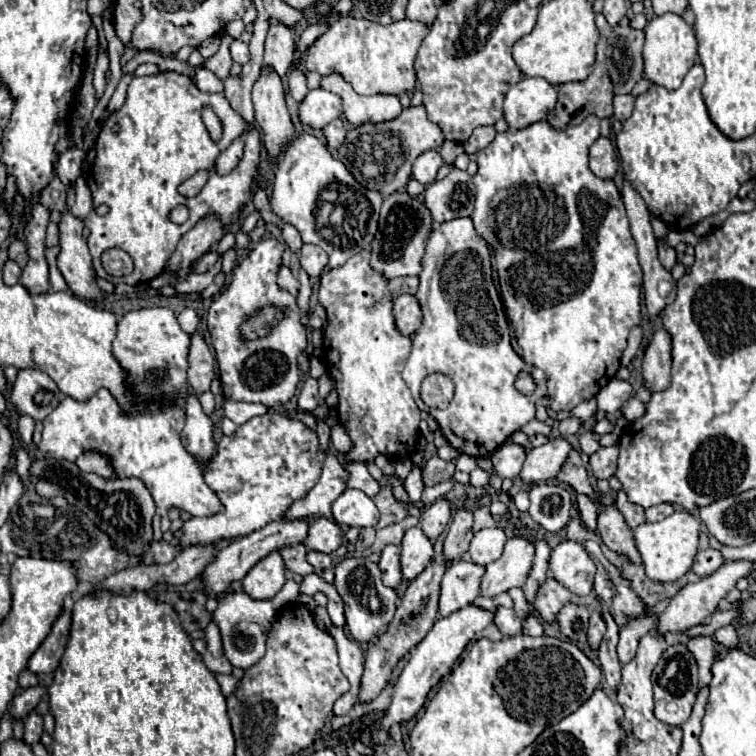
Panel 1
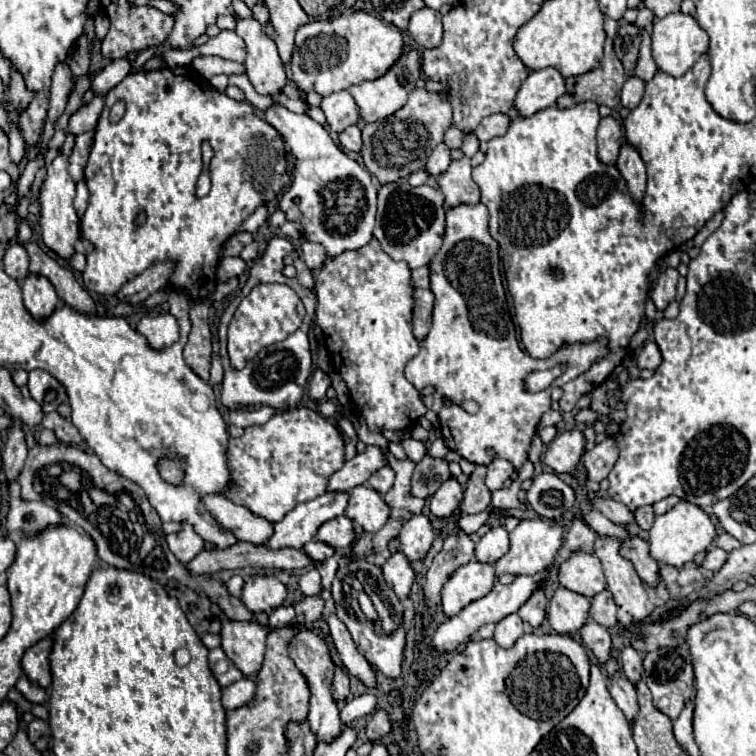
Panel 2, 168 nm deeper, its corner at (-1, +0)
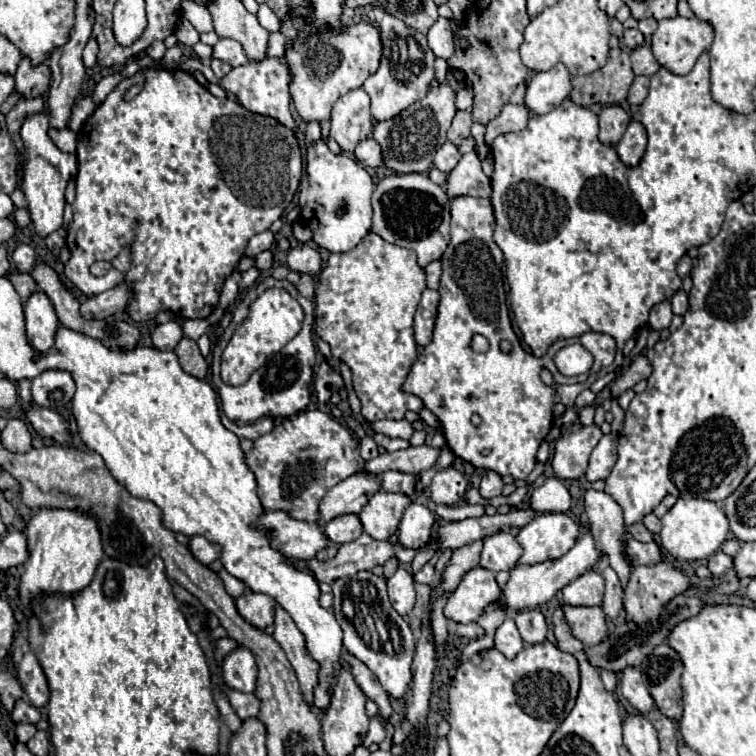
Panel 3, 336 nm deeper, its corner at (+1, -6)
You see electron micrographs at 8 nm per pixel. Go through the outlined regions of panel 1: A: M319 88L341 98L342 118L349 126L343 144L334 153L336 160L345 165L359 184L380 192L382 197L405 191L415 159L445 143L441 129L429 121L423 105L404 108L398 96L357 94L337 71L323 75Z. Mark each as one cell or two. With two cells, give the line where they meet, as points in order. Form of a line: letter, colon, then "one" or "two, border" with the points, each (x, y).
A: two, border (404, 108), (393, 119), (378, 123), (366, 122), (349, 127)

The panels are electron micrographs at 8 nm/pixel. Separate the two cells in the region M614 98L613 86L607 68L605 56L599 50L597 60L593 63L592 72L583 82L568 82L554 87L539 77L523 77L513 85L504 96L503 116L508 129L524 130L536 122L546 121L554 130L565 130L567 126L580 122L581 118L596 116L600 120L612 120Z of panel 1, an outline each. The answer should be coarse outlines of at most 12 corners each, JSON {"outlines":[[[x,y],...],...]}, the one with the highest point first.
{"outlines":[[[599,50],[583,82],[556,87],[554,130],[596,116],[612,120],[613,86]],[[523,77],[504,96],[515,132],[546,121],[557,99],[544,78]]]}

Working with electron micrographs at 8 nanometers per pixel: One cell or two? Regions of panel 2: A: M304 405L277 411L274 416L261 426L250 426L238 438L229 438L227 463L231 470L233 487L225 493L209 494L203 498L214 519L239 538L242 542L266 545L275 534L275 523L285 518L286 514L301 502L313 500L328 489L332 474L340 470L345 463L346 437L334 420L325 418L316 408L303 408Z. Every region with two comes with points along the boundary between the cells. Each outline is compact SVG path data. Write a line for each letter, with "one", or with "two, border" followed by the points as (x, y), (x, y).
A: two, border (225, 494), (233, 501), (245, 505), (257, 514), (261, 514), (275, 522)

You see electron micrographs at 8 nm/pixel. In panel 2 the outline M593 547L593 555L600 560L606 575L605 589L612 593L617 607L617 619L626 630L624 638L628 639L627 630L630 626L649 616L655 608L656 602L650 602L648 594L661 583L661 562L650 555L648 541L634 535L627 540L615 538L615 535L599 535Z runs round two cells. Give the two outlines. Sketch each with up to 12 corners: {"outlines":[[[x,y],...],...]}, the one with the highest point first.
{"outlines":[[[599,535],[593,555],[600,560],[628,639],[630,626],[649,616],[650,602],[623,540]],[[623,540],[621,553],[632,562],[645,588],[661,583],[661,562],[650,555],[648,541]]]}

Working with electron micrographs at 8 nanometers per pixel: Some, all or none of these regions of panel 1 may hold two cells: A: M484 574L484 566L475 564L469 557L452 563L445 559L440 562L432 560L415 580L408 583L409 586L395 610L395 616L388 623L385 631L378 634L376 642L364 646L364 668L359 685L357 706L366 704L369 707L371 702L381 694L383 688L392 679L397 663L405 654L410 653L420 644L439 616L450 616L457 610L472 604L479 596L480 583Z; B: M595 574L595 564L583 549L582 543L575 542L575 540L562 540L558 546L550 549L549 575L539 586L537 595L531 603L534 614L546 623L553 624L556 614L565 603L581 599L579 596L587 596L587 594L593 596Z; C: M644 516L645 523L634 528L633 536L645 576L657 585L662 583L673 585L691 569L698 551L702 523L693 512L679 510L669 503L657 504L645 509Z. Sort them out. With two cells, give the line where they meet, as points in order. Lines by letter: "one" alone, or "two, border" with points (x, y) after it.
A: two, border (450, 563), (441, 576), (437, 603), (439, 615)
B: two, border (549, 574), (561, 583), (575, 599)
C: two, border (677, 510), (658, 521), (646, 521)

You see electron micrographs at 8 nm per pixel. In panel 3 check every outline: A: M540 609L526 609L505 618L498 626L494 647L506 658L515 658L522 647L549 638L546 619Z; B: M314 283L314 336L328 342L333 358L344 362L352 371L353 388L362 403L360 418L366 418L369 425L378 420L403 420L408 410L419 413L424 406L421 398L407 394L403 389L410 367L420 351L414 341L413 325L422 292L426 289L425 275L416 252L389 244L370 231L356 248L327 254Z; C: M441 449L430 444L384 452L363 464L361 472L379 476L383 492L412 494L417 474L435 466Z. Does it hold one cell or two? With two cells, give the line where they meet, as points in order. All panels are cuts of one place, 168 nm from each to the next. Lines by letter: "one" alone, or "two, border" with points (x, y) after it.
A: two, border (512, 615), (519, 635), (525, 644)
B: one
C: two, border (378, 475), (388, 469), (414, 473), (416, 475)

